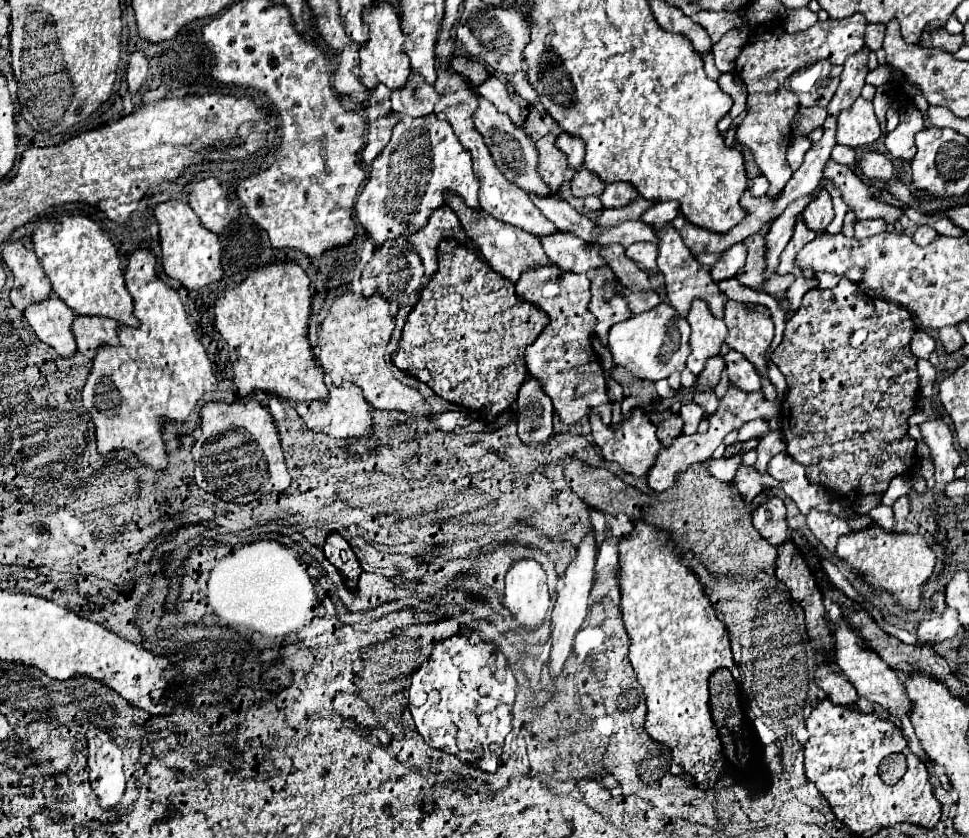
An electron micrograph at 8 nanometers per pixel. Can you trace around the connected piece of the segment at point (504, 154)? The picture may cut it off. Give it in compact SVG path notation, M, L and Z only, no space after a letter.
M478 97L478 107L474 111L474 125L480 131L480 135L484 137L484 143L488 145L492 159L496 163L496 167L504 173L504 177L512 183L516 183L520 189L534 193L534 195L550 195L550 189L542 183L540 175L536 173L536 165L538 165L538 153L534 143L530 141L530 137L518 129L510 117L506 113L500 113L490 101Z

